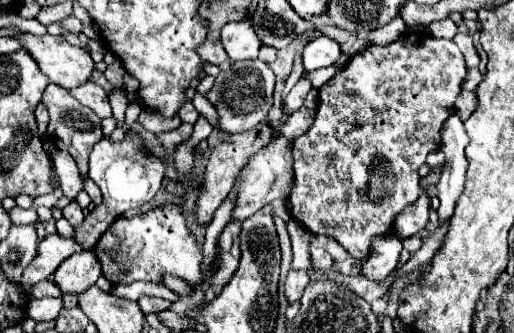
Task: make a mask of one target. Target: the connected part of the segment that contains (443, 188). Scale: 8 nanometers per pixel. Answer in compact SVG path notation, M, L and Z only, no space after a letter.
M451 115L451 119L443 125L443 131L441 131L441 151L445 153L445 169L437 183L437 197L441 201L437 209L439 221L449 219L453 215L459 193L463 191L465 169L467 169L467 159L465 159L467 141L469 139L461 117Z

